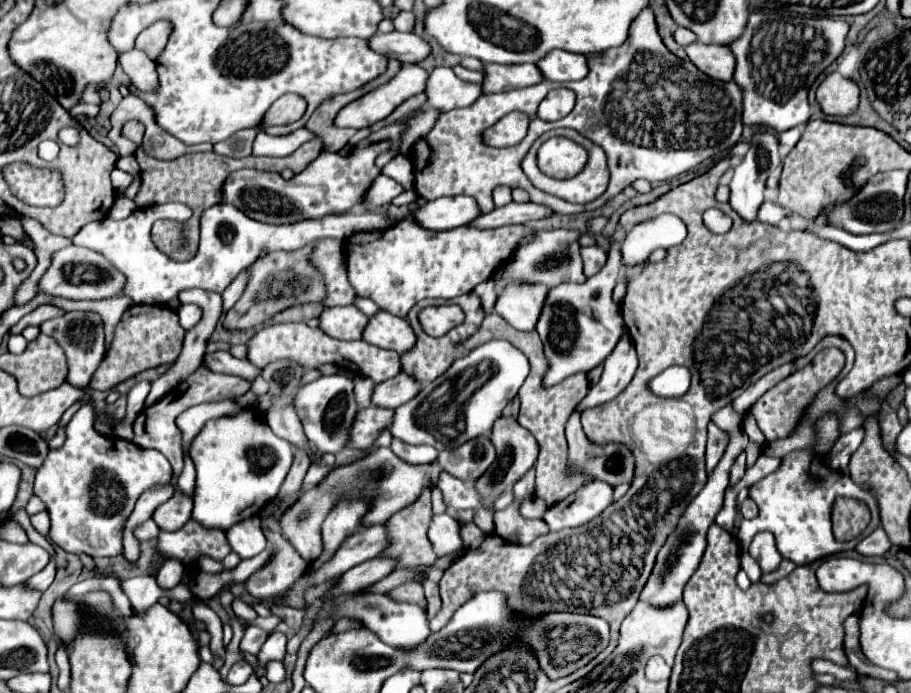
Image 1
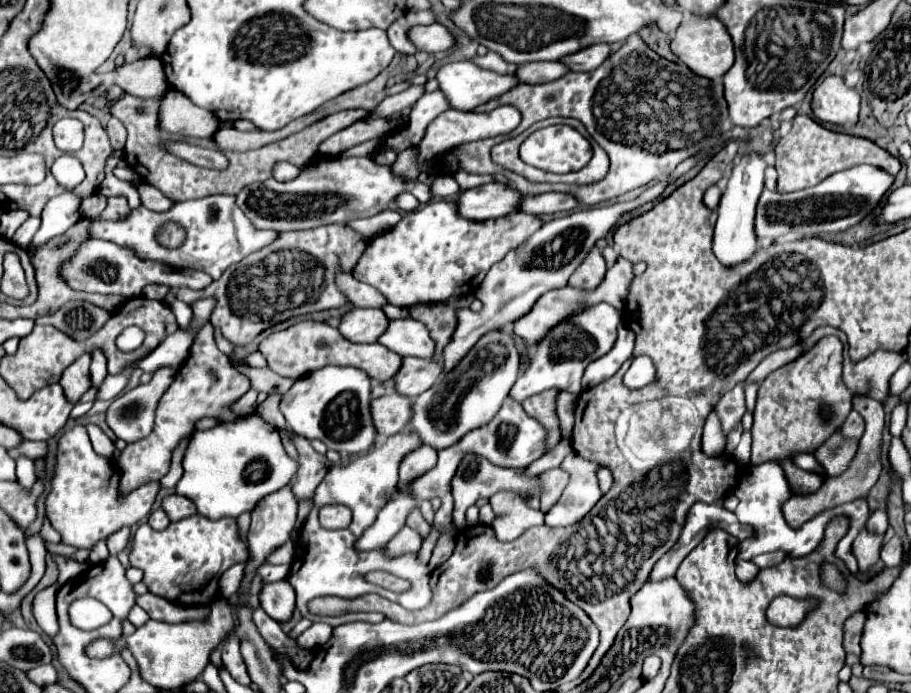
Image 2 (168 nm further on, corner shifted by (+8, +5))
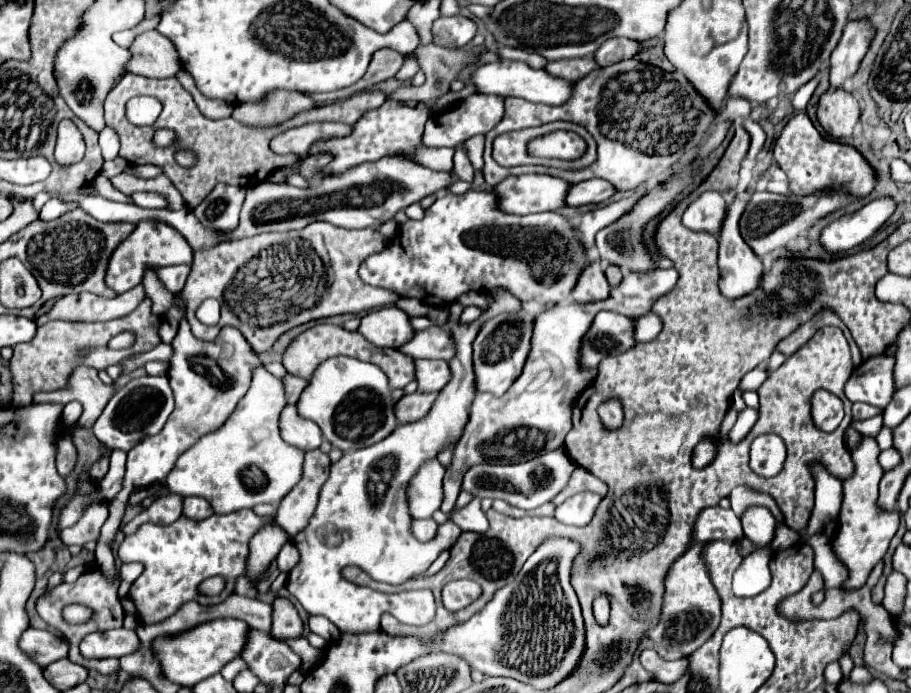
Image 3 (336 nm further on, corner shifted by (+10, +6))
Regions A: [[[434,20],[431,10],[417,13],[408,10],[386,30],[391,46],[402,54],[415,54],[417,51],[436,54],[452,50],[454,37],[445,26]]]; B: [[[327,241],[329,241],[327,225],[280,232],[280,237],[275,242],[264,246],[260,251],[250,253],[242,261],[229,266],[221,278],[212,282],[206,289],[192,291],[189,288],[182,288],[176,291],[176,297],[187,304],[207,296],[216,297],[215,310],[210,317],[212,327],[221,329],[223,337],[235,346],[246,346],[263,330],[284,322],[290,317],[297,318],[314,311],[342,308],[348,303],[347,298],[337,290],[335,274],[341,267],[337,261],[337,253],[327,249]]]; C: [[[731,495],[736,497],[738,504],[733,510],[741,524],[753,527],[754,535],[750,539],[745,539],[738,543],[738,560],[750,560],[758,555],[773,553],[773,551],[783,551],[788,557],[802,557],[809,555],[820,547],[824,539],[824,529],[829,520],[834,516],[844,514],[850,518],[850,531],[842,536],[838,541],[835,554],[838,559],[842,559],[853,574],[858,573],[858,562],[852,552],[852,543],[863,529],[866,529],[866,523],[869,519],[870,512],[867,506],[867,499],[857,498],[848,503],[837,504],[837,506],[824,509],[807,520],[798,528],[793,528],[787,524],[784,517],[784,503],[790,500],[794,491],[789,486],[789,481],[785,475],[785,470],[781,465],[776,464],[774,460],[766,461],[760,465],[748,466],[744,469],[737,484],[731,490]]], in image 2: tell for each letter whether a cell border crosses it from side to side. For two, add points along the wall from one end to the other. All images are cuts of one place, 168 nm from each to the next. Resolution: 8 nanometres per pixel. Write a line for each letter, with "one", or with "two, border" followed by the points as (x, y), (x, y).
A: two, border (434, 21), (415, 24), (406, 33), (408, 40), (416, 51)
B: one
C: one

